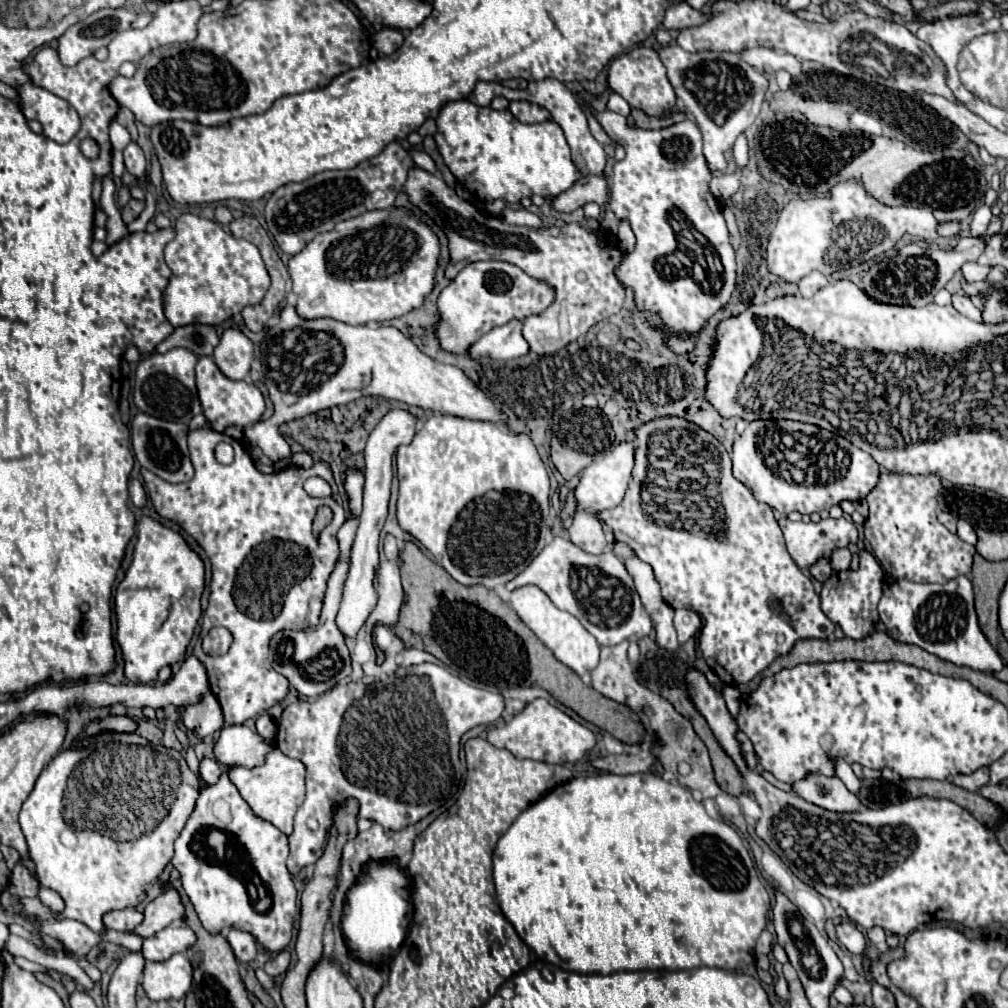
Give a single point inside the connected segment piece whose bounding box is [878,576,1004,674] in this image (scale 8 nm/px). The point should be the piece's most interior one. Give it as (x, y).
(940, 618)

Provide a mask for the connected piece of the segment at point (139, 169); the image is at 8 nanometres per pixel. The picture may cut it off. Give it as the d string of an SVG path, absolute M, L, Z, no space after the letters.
M128 144L126 148L124 148L124 166L126 166L126 170L132 174L132 176L144 176L146 174L146 158L144 158L144 154L142 154L142 150L140 150L140 146L138 144Z

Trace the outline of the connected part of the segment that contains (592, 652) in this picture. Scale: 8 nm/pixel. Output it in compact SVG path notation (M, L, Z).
M522 586L518 590L512 592L510 596L512 608L516 610L516 614L520 616L520 620L554 652L554 656L570 666L576 674L584 674L586 670L594 670L598 666L598 656L600 656L600 644L594 640L594 636L580 624L580 620L570 614L564 612L560 608L556 608L552 604L552 600L538 588L538 586Z

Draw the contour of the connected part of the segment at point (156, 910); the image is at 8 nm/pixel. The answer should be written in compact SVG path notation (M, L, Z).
M170 886L146 906L144 922L134 932L140 934L142 938L154 936L156 932L166 928L174 920L180 920L184 916L184 912L186 912L186 908L184 908L184 904L180 900L178 890L174 886Z

